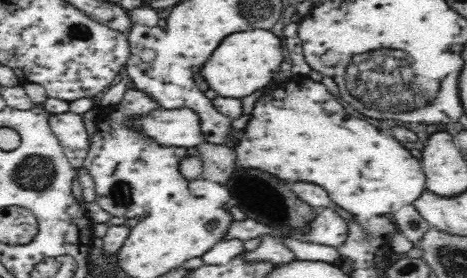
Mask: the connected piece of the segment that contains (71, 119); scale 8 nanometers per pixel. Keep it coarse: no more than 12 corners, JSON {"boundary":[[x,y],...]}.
{"boundary":[[51,114],[49,125],[75,168],[73,196],[84,201],[77,182],[90,147],[81,115]]}

